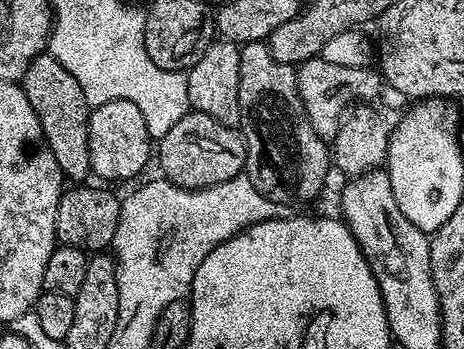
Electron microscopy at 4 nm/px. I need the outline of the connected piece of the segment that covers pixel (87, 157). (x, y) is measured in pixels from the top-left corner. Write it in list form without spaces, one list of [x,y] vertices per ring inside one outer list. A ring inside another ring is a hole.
[[[42,54],[35,57],[31,66],[20,78],[20,86],[31,102],[31,108],[39,118],[41,132],[45,135],[45,145],[55,154],[59,162],[62,177],[69,182],[85,182],[90,179],[91,150],[89,149],[89,113],[91,111],[87,98],[83,98],[83,86],[59,66],[54,56]]]

